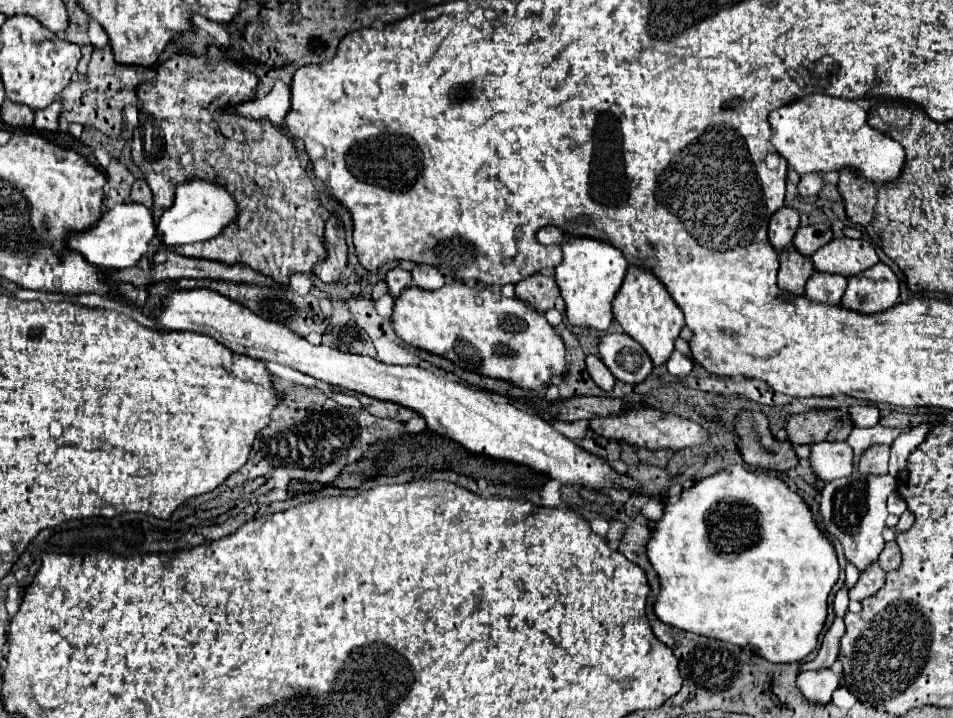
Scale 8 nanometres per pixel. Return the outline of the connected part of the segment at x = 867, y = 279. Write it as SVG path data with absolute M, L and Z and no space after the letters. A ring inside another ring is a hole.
M884 263L848 279L848 289L842 297L842 307L856 313L874 315L892 309L898 303L900 285L892 269Z

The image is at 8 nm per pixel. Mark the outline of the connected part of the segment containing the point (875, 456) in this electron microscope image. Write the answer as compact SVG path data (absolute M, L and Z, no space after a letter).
M872 445L862 453L862 457L858 461L858 471L872 473L872 475L886 475L888 473L888 459L890 459L888 445Z

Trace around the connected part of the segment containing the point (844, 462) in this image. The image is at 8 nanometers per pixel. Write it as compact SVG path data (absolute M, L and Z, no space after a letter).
M816 443L810 453L810 467L822 481L848 477L854 471L854 451L844 443Z

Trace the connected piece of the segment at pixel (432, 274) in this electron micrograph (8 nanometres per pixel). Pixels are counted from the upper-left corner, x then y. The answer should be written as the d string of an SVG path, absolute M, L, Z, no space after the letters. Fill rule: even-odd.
M414 265L414 267L410 269L410 273L412 273L412 281L414 281L414 285L416 285L418 289L424 289L424 291L440 289L440 287L446 283L444 275L442 275L438 269L434 269L434 267Z

